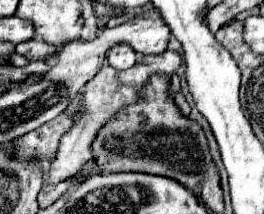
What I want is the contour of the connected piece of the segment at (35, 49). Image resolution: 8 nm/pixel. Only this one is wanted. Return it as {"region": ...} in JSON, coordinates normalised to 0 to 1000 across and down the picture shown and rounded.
{"region":[[[117,182],[68,206],[61,248],[98,262],[110,285],[174,280],[197,252],[212,252],[212,224],[174,206],[167,192]]]}

